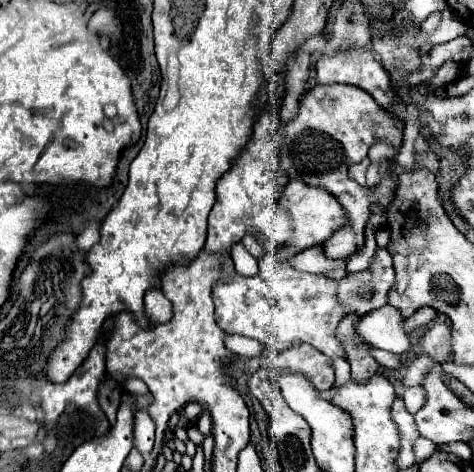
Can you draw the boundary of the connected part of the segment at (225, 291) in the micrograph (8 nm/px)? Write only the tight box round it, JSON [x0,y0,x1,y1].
[213,256,343,356]

